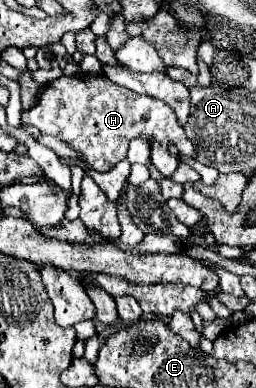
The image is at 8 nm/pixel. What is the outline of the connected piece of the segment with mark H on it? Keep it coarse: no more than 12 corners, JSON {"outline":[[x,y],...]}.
{"outline":[[60,76],[22,122],[98,172],[134,138],[194,146],[174,110],[106,76]]}

